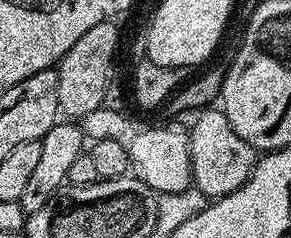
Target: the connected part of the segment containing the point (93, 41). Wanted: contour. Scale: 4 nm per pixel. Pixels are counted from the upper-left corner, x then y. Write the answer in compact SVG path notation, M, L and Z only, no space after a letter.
M107 21L92 25L72 49L57 64L58 73L58 109L63 116L80 121L88 113L98 110L107 102L106 82L110 79L110 70L114 67L114 54L118 51L117 22Z

